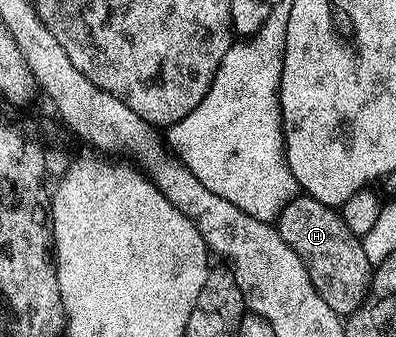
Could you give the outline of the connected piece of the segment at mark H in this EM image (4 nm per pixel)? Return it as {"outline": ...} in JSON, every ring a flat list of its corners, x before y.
{"outline":[[297,196,285,204,277,219,277,229,281,240,301,256,309,272,309,280,313,288,317,288,317,296,321,296,335,314,351,314,366,300,371,288,373,265,366,255,364,239,349,232,349,224,345,224,336,207,321,204,316,198]]}

